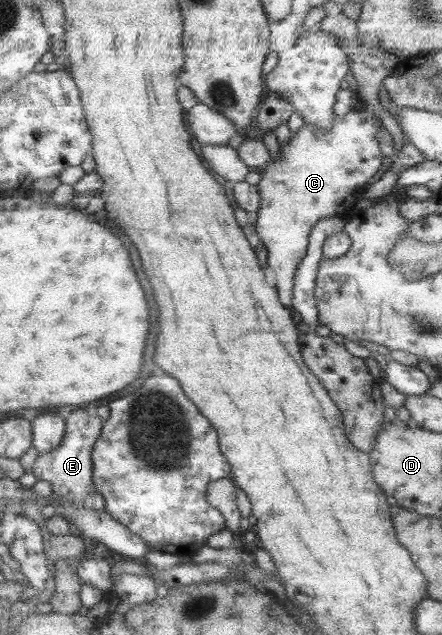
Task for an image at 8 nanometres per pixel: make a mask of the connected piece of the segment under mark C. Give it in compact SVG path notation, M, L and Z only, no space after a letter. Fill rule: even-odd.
M364 102L363 108L352 107L348 112L344 112L344 115L336 115L336 121L328 131L305 123L294 133L290 143L282 147L280 159L270 161L261 171L262 181L258 183L258 189L262 201L255 224L260 239L268 247L268 266L276 274L279 296L288 308L294 306L296 274L300 264L308 255L313 229L324 218L345 218L357 213L356 204L364 194L368 180L381 170L383 153L380 146L380 127L378 127L378 120L381 117L376 112L368 110L367 105Z

